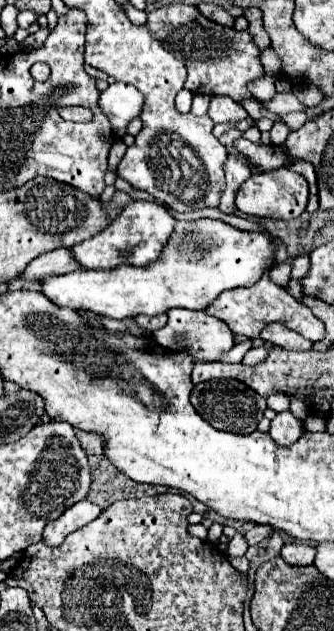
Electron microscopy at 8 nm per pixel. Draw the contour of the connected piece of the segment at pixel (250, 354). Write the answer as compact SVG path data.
M265 343L265 345L259 347L259 349L249 349L241 363L243 363L243 365L257 365L257 363L261 363L261 361L267 357L267 353L269 353L271 347L273 347L271 343Z

